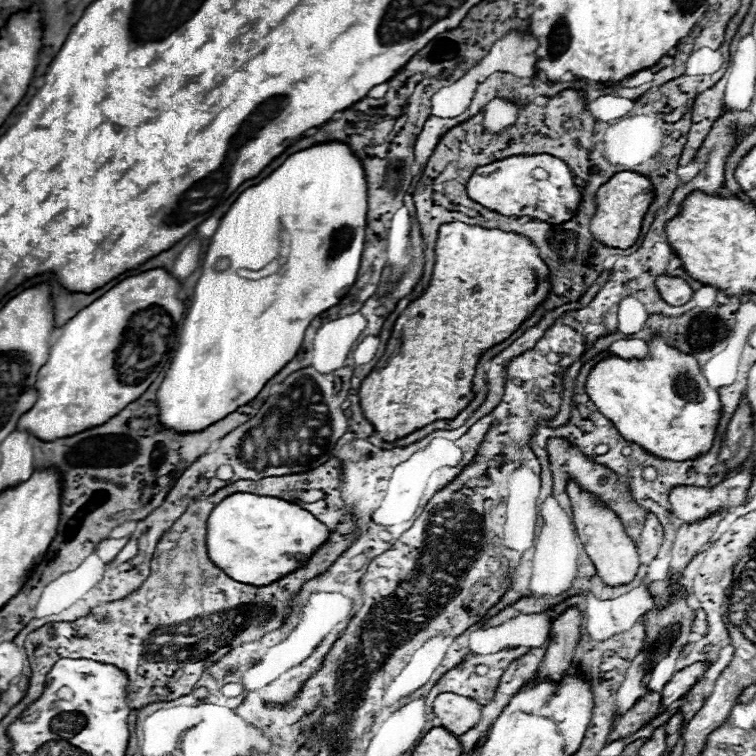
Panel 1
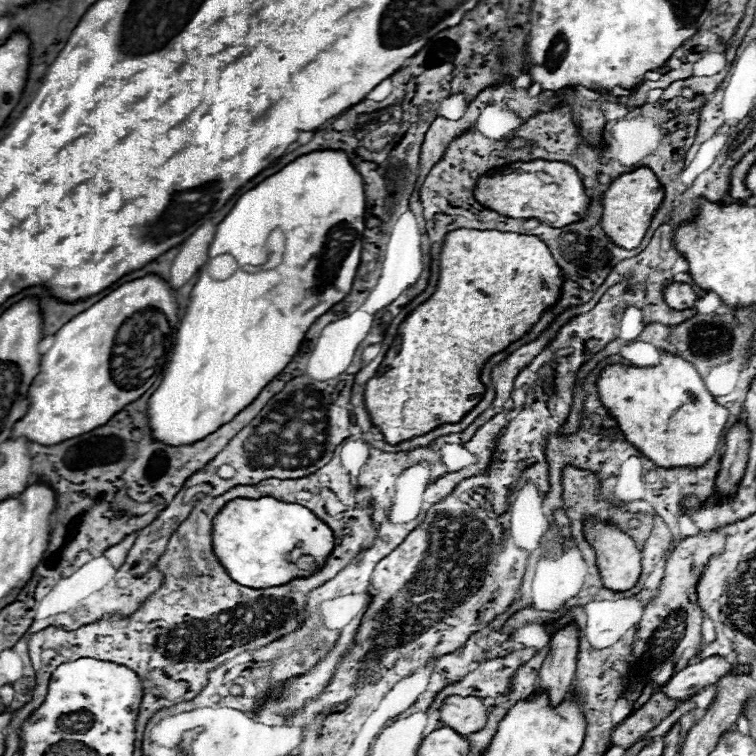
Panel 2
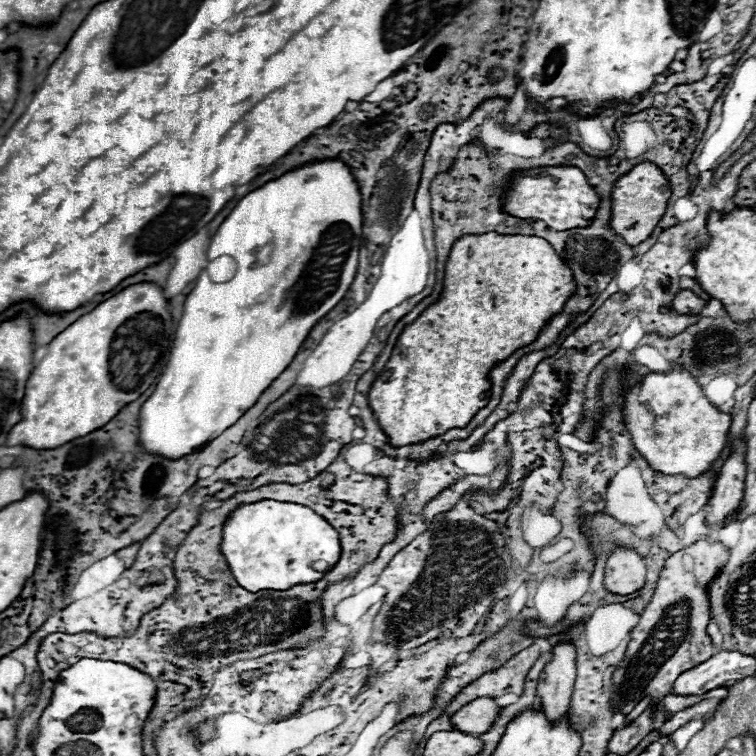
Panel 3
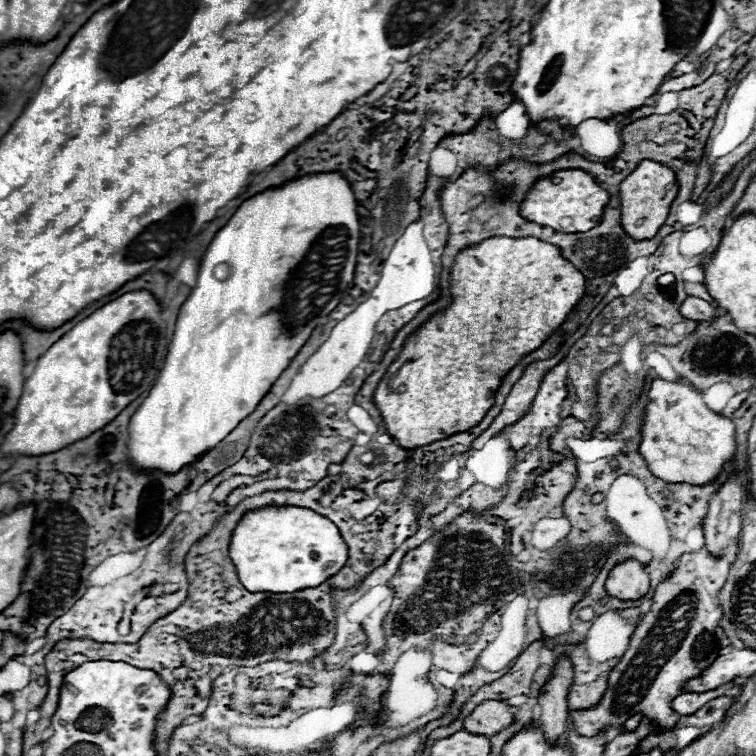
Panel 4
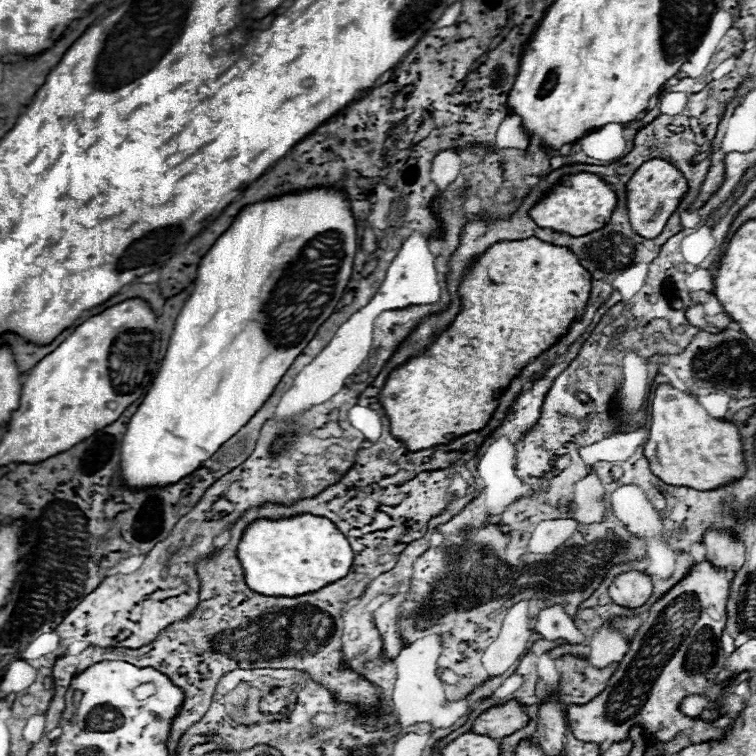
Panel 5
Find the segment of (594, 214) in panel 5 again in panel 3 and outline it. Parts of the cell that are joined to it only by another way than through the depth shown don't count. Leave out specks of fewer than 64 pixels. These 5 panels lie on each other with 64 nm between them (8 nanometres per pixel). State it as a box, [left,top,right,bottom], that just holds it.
[502,166,600,230]

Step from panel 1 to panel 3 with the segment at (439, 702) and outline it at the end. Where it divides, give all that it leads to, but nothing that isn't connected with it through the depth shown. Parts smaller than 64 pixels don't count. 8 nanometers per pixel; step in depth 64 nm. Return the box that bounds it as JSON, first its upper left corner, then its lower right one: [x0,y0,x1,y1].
[450,698,500,734]

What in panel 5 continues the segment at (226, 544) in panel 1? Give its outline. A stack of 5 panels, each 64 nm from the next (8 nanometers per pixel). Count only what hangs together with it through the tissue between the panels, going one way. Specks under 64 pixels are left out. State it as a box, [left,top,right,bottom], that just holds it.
[236,514,352,596]

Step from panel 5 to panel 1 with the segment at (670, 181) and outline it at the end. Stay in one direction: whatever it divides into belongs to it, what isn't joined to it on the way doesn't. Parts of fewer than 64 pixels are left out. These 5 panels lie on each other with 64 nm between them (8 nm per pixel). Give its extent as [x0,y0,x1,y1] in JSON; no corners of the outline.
[590,170,654,248]

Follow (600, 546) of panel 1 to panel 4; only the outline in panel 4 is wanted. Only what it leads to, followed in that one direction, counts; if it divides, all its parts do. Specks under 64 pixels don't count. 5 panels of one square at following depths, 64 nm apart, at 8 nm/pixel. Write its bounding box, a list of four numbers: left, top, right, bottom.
[606,560,650,600]

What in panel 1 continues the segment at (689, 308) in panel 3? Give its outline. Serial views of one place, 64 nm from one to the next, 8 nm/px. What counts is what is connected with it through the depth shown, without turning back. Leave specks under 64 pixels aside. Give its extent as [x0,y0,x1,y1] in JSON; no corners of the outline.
[656,274,692,306]

